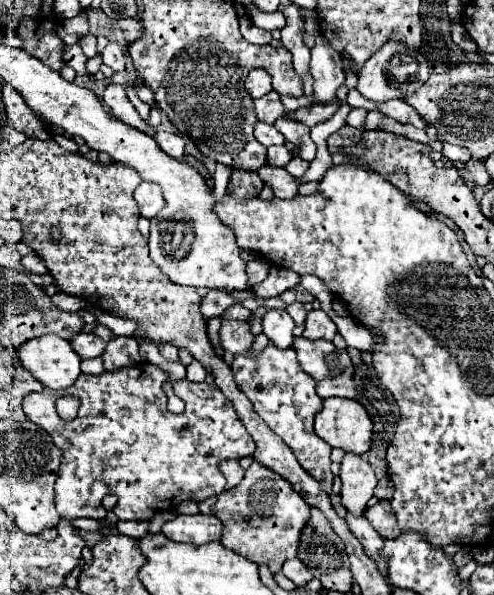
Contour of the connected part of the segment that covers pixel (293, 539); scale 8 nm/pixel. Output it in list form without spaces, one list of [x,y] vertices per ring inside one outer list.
[[[253,463],[247,469],[237,487],[199,503],[199,511],[223,521],[221,543],[225,547],[257,565],[267,565],[273,573],[281,571],[287,559],[297,557],[301,533],[311,515],[311,507],[291,489],[291,485],[287,485],[283,477],[275,477],[271,469],[263,469],[259,463]]]

